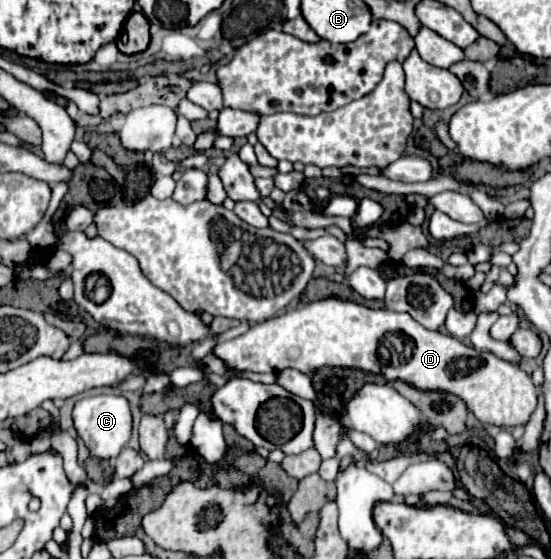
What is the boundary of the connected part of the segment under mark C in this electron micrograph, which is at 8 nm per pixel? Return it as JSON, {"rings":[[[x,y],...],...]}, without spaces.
{"rings":[[[93,395],[75,403],[73,425],[93,457],[115,459],[131,437],[131,411],[123,395]]]}

